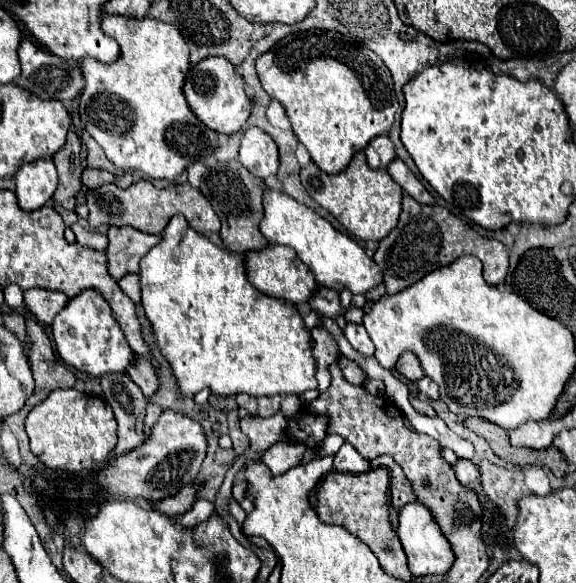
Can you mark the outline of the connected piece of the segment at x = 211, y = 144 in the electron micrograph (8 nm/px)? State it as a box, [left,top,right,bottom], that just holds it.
[79,16,217,180]

